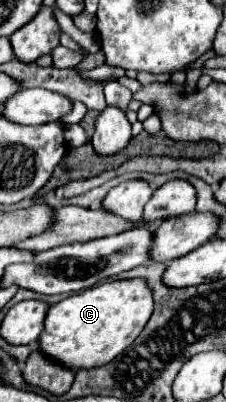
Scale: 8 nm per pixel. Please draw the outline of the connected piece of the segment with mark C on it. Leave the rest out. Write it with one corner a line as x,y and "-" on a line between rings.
144,278
112,280
96,284
50,306
44,332
38,340
40,350
66,368
94,368
112,362
144,330
154,312
152,288

